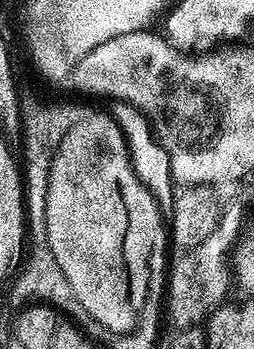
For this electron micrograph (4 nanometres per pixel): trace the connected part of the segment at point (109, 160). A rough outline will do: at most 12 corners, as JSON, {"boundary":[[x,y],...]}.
{"boundary":[[88,112],[48,179],[48,245],[87,317],[127,329],[156,202]]}

